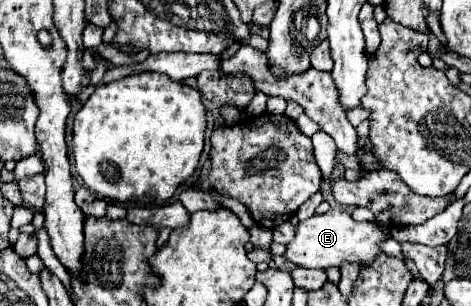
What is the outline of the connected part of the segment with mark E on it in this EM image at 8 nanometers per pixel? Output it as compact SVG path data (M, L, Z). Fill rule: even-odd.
M330 209L324 215L314 215L296 225L294 239L290 243L286 243L284 259L294 263L296 267L306 267L306 269L340 267L342 261L368 265L382 253L380 241L384 241L388 237L390 235L380 231L380 227L376 223L366 223L366 221L358 223L346 211Z

